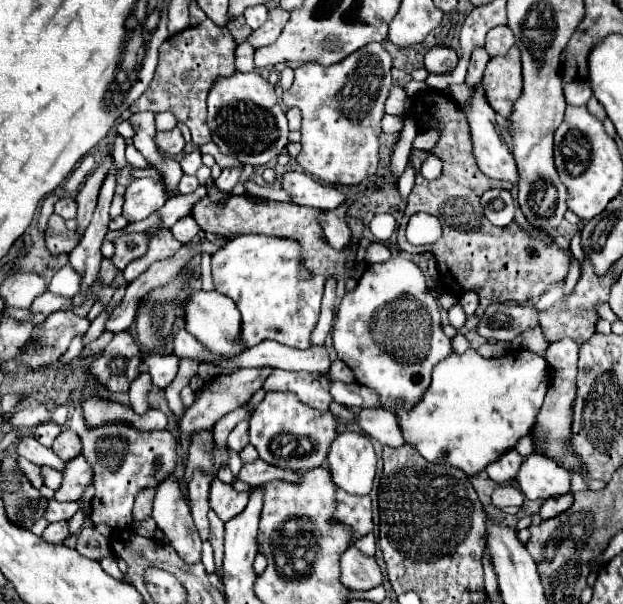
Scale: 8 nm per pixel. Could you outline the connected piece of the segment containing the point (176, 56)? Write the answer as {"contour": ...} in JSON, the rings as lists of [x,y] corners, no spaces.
{"contour":[[[205,19],[201,25],[187,27],[185,31],[169,37],[159,51],[159,65],[149,89],[129,107],[133,113],[139,111],[171,111],[177,121],[187,123],[193,135],[195,145],[211,141],[211,131],[207,127],[207,95],[209,87],[217,77],[229,77],[235,73],[235,39],[227,27],[217,27],[211,19]]]}

